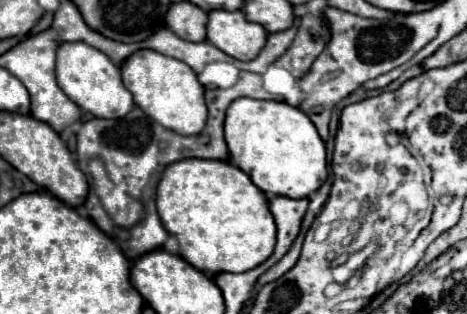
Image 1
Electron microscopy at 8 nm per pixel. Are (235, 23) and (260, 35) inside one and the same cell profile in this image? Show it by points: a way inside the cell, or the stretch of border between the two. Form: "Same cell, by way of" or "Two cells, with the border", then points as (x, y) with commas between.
Same cell, by way of (248, 29)

